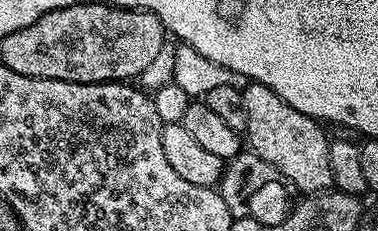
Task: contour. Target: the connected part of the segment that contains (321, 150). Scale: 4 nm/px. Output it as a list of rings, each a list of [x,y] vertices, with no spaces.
[[[248,82],[243,91],[246,108],[246,142],[251,153],[269,162],[283,178],[297,191],[311,196],[333,189],[330,172],[330,138],[324,135],[325,127],[315,118],[298,112],[298,108],[290,108],[270,88],[257,82]]]

